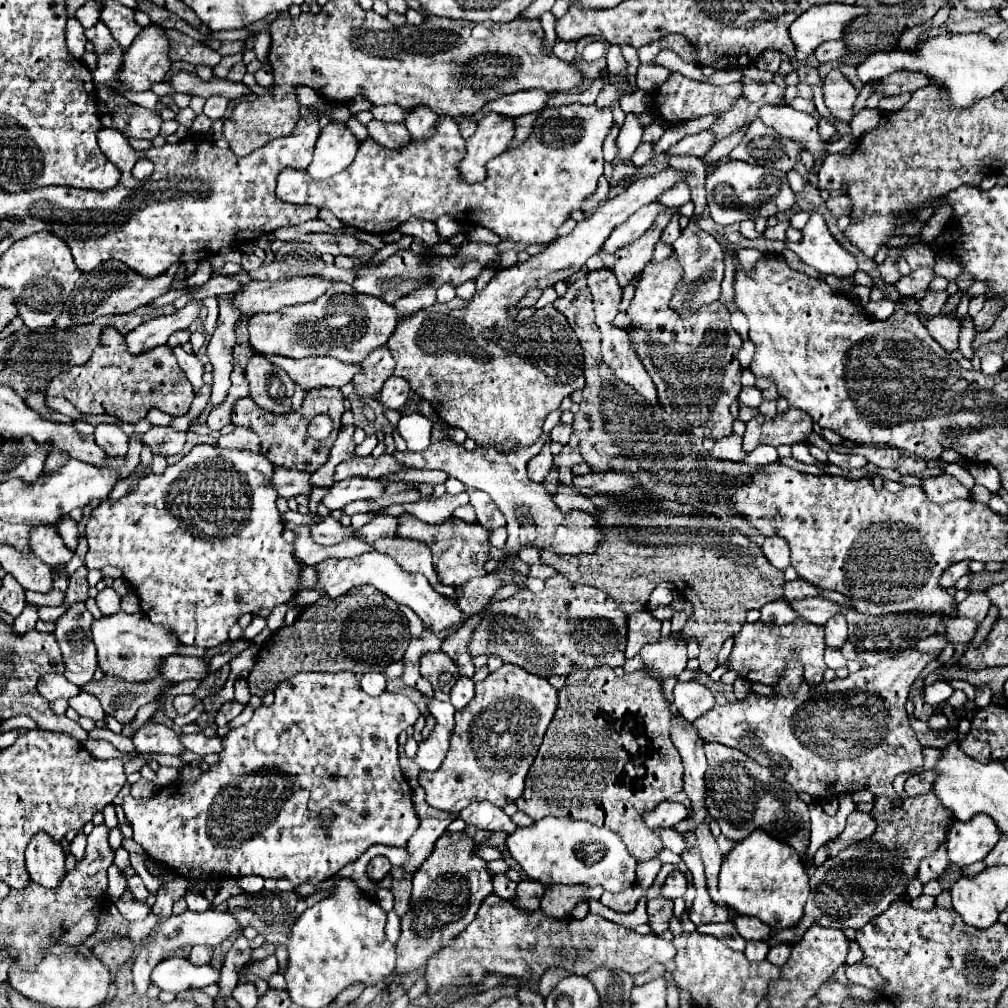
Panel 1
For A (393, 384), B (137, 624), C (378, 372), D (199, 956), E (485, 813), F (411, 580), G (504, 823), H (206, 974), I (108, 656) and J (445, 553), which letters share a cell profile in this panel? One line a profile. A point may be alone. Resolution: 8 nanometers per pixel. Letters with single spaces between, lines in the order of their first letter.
A
B I
C
D
E G
F
H
J

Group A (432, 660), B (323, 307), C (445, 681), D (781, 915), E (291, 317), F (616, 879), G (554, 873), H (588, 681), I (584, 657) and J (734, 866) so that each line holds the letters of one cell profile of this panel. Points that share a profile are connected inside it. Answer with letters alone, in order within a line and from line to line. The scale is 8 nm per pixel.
A C
B E
D J
F G
H
I

